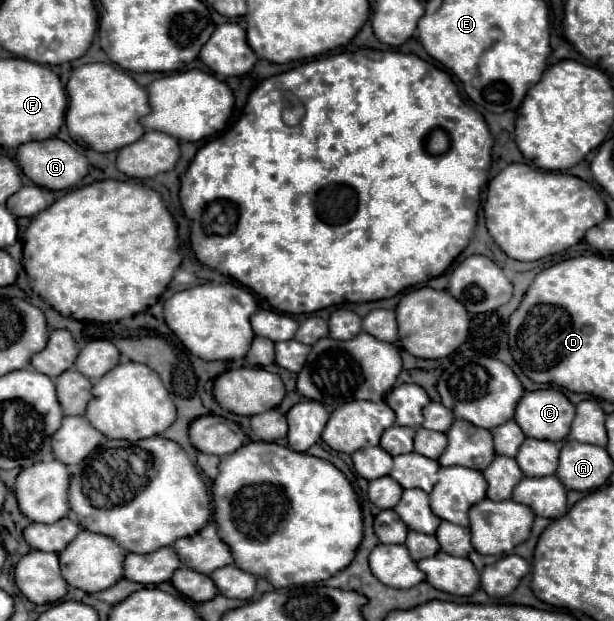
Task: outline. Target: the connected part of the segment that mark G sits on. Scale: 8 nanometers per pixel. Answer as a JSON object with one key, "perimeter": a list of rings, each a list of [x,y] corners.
{"perimeter":[[[59,138],[21,144],[19,152],[17,152],[17,160],[19,160],[19,166],[21,166],[23,174],[27,178],[31,178],[37,186],[47,188],[47,190],[71,188],[77,182],[81,182],[87,176],[87,170],[89,170],[87,158],[83,154],[79,154],[75,148],[71,148],[67,142],[59,140]]]}

